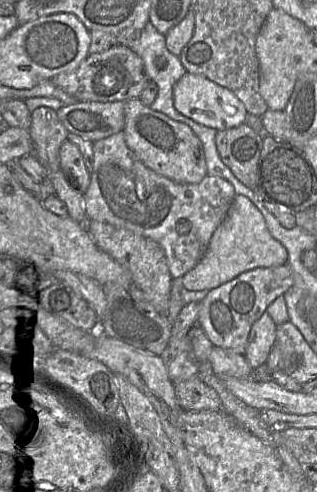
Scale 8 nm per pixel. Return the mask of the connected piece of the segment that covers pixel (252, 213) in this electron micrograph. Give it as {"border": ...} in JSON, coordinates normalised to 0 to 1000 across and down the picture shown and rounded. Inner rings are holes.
{"border":[[[744,394],[710,445],[672,474],[640,524],[568,565],[568,575],[593,591],[662,591],[770,553],[905,533],[905,508],[855,480],[826,433],[776,398]]]}

